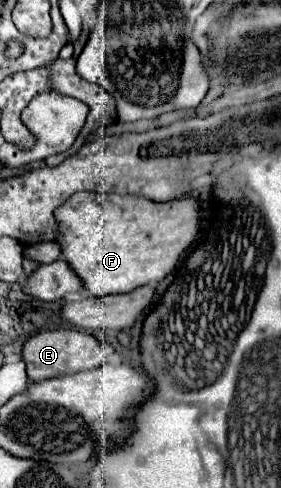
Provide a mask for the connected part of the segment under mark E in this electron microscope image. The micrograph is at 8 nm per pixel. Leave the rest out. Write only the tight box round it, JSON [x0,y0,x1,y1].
[23,328,113,382]

